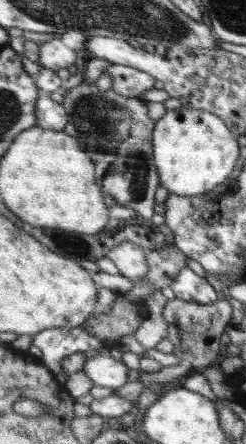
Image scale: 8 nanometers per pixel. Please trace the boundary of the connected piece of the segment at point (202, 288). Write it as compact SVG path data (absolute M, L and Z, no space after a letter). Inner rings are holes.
M187 267L178 273L178 277L170 287L175 298L185 302L208 305L214 304L219 299L215 289L207 283L206 279L199 277Z

